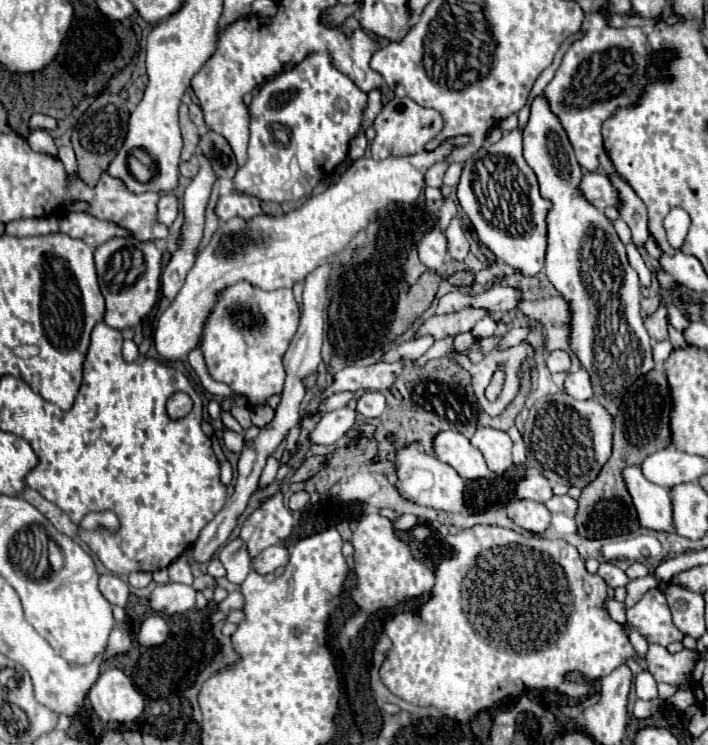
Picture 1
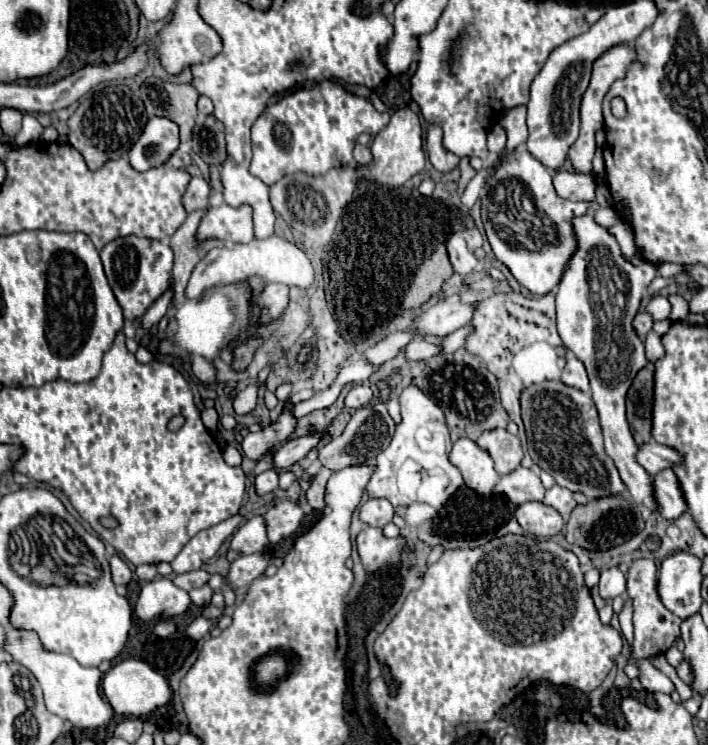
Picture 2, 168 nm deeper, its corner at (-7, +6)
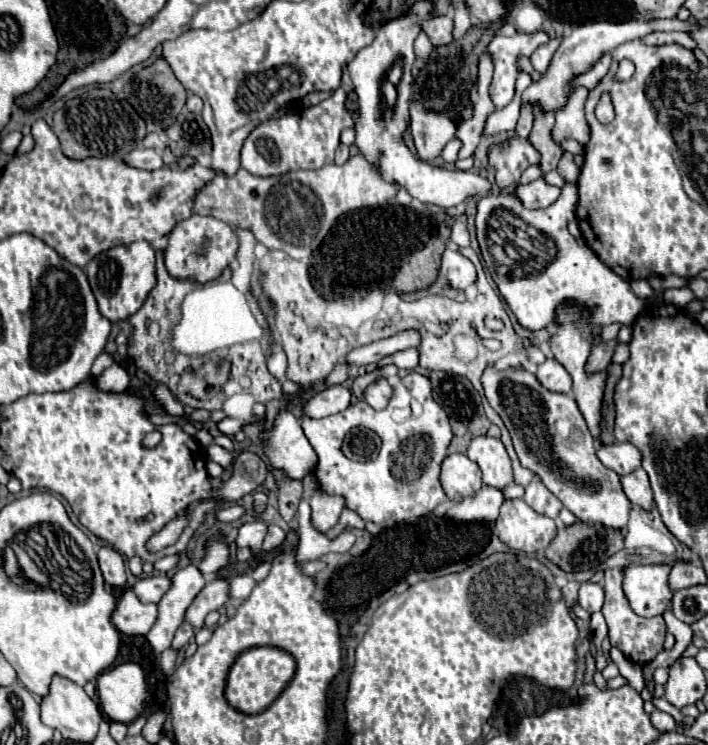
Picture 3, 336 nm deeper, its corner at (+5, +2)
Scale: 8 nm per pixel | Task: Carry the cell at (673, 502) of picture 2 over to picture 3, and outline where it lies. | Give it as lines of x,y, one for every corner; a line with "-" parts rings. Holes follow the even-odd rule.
636,468
630,474
620,476
622,482
622,490
628,496
628,500
644,510
650,510
654,506
652,500
652,490
650,490
650,482
648,482
648,474
642,468

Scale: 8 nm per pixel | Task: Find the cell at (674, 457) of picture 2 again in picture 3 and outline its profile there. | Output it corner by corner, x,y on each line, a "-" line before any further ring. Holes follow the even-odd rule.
622,442
622,444
610,444
610,446
600,446
596,450
596,458
610,470
614,470
618,476
628,474
628,470
634,470
640,466
640,452
636,446

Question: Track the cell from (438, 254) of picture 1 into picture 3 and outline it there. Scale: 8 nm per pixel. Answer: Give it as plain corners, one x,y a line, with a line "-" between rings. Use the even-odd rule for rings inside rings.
454,248
444,250
440,274
444,274
444,278
454,290
466,290
470,284
476,282
474,264

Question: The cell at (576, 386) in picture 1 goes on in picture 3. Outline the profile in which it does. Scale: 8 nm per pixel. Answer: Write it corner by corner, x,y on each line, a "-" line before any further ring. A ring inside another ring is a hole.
546,358
542,364
538,364
536,378
550,392
570,394
572,390
572,376
560,362
556,362
556,358

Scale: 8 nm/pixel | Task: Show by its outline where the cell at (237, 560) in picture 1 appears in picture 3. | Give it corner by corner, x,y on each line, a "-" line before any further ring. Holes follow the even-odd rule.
260,520
246,522
246,524
240,526
236,544
238,544
238,548
248,546
248,548
252,548
254,552
258,552
258,550
262,548
262,540
264,540
266,532
268,532
268,526
266,526
264,522
260,522

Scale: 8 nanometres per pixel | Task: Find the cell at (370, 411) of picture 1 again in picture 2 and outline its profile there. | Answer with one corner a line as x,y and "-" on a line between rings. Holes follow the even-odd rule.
362,384
362,386
356,386
350,390
350,394
346,396
346,406
358,410
358,408
370,406
372,400
374,400
374,390
370,386

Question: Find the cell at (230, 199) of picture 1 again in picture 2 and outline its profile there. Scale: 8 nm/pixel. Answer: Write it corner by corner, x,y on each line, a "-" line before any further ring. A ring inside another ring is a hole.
226,202
210,208
200,222
198,238
220,238
224,242
250,242
254,238
252,230
252,206
242,204
238,208

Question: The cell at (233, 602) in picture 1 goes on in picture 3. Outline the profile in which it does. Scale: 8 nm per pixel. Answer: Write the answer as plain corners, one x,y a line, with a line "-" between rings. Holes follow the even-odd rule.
182,624
182,626
176,630
176,636
174,636
174,640
172,640
172,650
182,650
182,648
190,642
192,636
194,636
192,626

